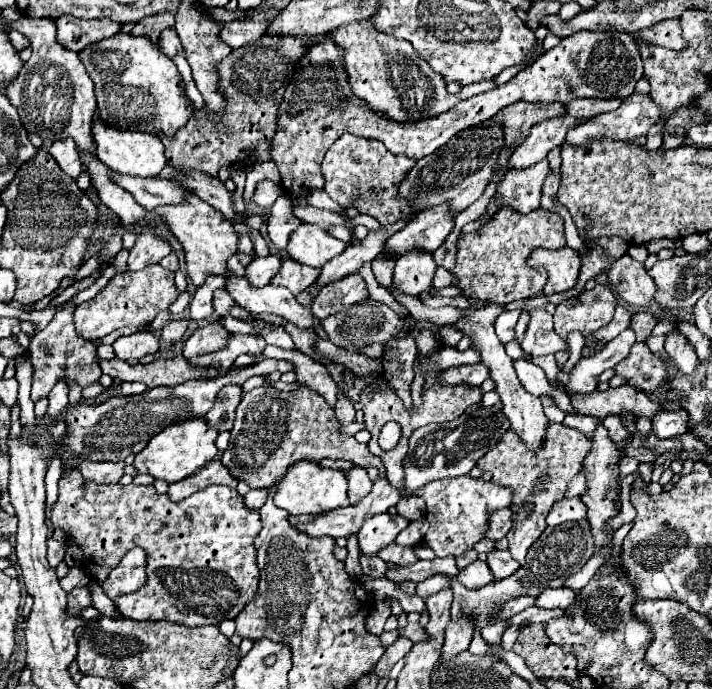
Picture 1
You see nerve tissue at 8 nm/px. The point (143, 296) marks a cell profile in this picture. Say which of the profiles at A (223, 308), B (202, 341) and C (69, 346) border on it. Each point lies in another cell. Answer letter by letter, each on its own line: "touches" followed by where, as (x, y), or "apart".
A: apart
B: apart
C: touches (76, 328)

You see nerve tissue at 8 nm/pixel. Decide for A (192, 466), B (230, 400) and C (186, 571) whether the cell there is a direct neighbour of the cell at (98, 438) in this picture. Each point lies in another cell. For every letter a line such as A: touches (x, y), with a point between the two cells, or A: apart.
A: touches (166, 427)
B: touches (217, 394)
C: touches (69, 471)

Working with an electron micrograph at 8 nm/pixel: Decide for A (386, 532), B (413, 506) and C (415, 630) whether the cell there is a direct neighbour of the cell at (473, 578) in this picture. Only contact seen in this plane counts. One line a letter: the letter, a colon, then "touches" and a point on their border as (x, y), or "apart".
A: apart
B: apart
C: apart

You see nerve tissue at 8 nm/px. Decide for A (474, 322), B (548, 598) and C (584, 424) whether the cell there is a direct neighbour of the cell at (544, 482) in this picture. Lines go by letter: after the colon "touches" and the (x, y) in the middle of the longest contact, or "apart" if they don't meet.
A: touches (526, 445)
B: apart
C: touches (575, 429)

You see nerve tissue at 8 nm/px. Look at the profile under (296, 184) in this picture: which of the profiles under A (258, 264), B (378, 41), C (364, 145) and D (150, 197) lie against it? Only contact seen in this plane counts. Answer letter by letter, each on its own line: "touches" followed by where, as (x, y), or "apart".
A: apart
B: touches (382, 112)
C: touches (363, 137)
D: apart

